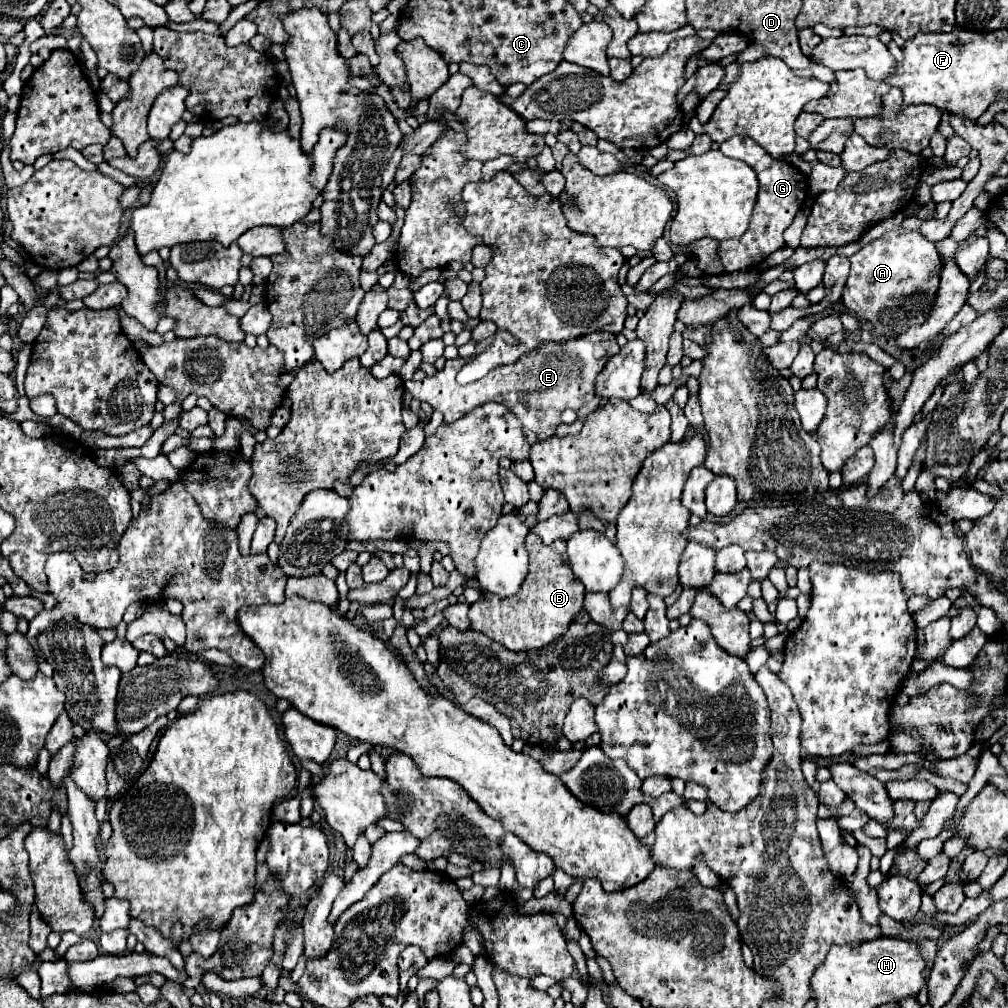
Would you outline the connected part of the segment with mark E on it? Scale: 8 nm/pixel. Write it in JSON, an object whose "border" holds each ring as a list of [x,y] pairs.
{"border":[[[592,332],[584,338],[574,338],[564,344],[544,342],[532,354],[520,358],[516,364],[498,366],[490,370],[482,380],[468,386],[460,386],[456,382],[456,374],[464,364],[462,358],[448,360],[444,370],[432,378],[424,378],[420,382],[409,380],[404,385],[414,398],[418,398],[420,402],[428,402],[430,406],[434,406],[434,410],[440,410],[444,414],[444,424],[456,422],[458,418],[486,402],[504,402],[508,410],[512,410],[522,422],[526,440],[534,444],[554,436],[554,430],[560,424],[560,412],[564,408],[580,408],[590,402],[590,396],[594,396],[596,376],[618,350],[620,346],[614,334]]]}

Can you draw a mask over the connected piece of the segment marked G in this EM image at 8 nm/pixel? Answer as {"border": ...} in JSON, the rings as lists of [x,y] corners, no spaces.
{"border":[[[734,134],[730,140],[726,140],[720,150],[728,156],[734,156],[748,166],[754,168],[758,180],[760,180],[760,192],[758,192],[758,202],[754,206],[752,222],[750,228],[744,232],[742,238],[738,240],[728,240],[720,244],[720,258],[724,262],[726,272],[736,272],[736,270],[748,270],[754,266],[760,266],[772,252],[780,250],[784,246],[782,232],[792,224],[796,212],[800,210],[804,198],[806,198],[806,188],[808,188],[808,178],[794,168],[792,164],[780,162],[772,158],[758,142],[754,142],[748,136]]]}

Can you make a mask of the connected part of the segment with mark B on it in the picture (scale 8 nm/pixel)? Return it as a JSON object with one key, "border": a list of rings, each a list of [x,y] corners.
{"border":[[[528,534],[526,550],[530,556],[530,570],[518,594],[510,598],[498,598],[490,592],[482,592],[480,598],[470,606],[468,614],[472,630],[486,634],[514,652],[538,650],[562,636],[580,612],[586,594],[582,582],[576,580],[574,572],[570,570],[566,542],[562,538],[554,540],[550,546],[544,546],[536,534]]]}

